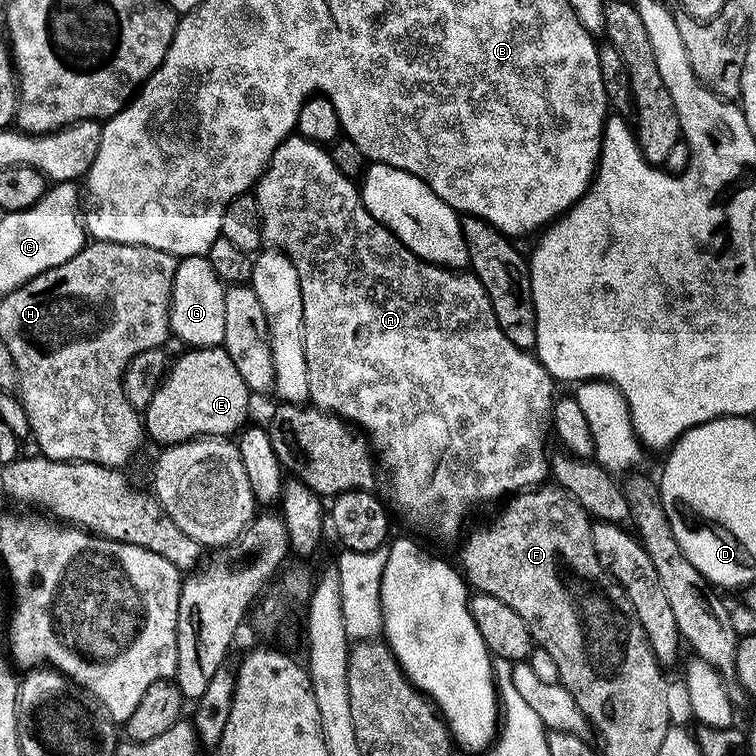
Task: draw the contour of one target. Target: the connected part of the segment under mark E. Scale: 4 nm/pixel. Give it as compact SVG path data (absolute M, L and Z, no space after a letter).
M189 347L173 362L172 369L170 368L171 364L163 373L164 381L157 388L155 385L148 398L148 407L142 412L142 423L149 441L157 440L160 446L169 446L201 437L228 438L232 436L231 432L239 433L247 425L244 424L248 420L248 384L244 381L247 379L245 373L239 372L234 366L225 348Z

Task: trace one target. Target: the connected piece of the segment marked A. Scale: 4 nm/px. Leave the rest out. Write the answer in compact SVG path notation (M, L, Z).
M299 134L287 136L282 143L276 147L272 157L268 159L268 167L264 169L264 172L260 175L260 179L257 180L254 185L254 195L260 216L260 235L263 243L275 248L277 252L284 253L294 266L294 270L298 270L298 282L302 286L302 330L300 333L302 334L304 357L306 358L308 400L311 401L315 407L319 408L320 411L338 416L341 420L347 422L349 425L355 426L357 429L364 428L365 433L363 432L363 435L366 437L366 440L366 435L368 435L368 440L372 443L372 448L376 451L376 456L380 459L381 466L388 471L388 492L392 495L393 502L396 503L396 512L410 527L421 528L424 532L433 532L436 536L456 536L460 532L460 527L464 524L464 515L467 514L468 507L470 507L471 504L488 504L491 500L500 502L525 488L535 488L545 483L546 477L550 472L550 456L547 451L544 453L543 428L546 428L545 421L549 419L552 410L552 401L554 399L552 387L554 387L554 381L549 372L541 366L540 361L536 359L535 355L533 355L529 349L514 346L514 343L510 342L510 338L501 330L498 321L496 321L494 310L491 308L491 300L484 292L484 288L476 275L473 275L472 272L468 270L456 271L438 264L431 264L429 260L421 260L420 257L412 253L391 230L386 226L382 226L368 213L360 197L359 187L357 187L355 183L351 184L351 182L340 173L339 166L324 152L327 151L325 151L321 145L316 144L312 140L307 140L305 136Z

